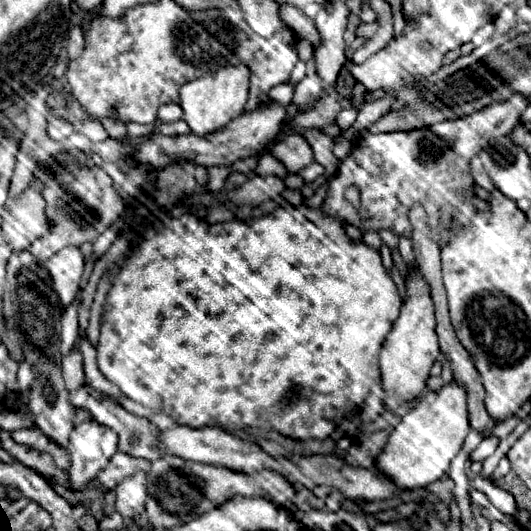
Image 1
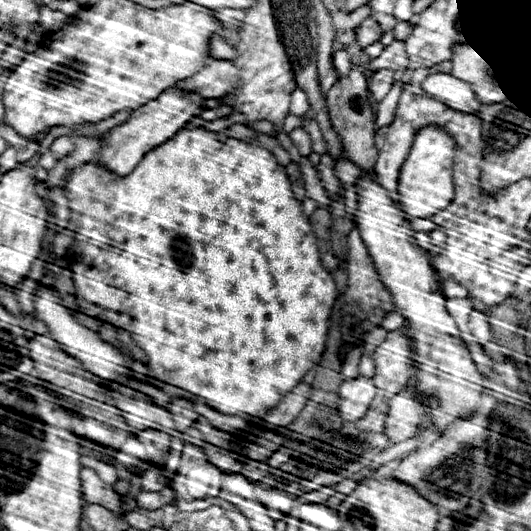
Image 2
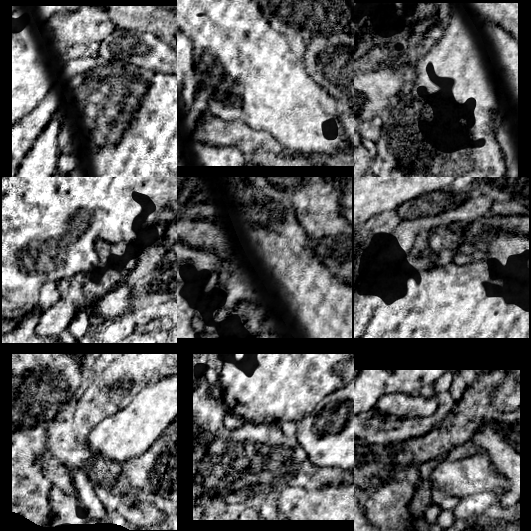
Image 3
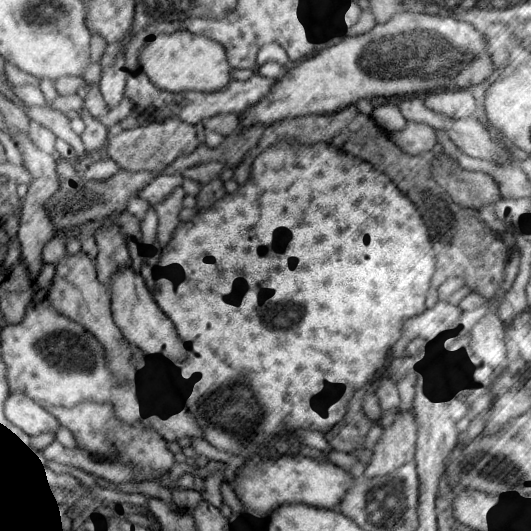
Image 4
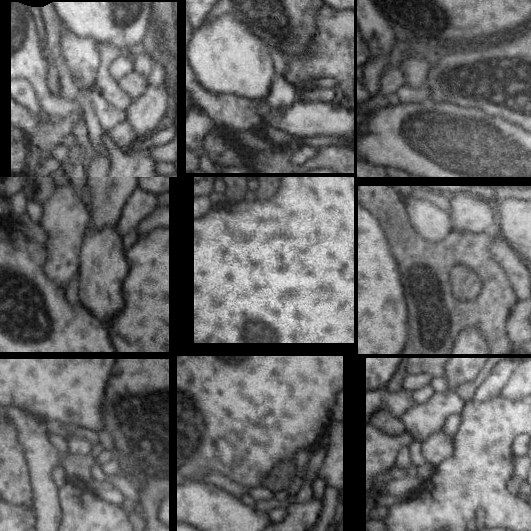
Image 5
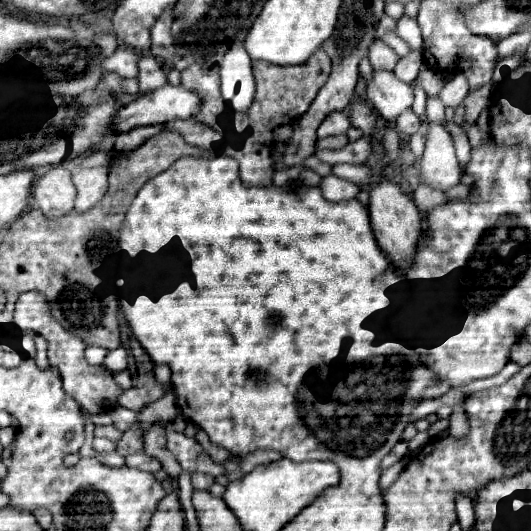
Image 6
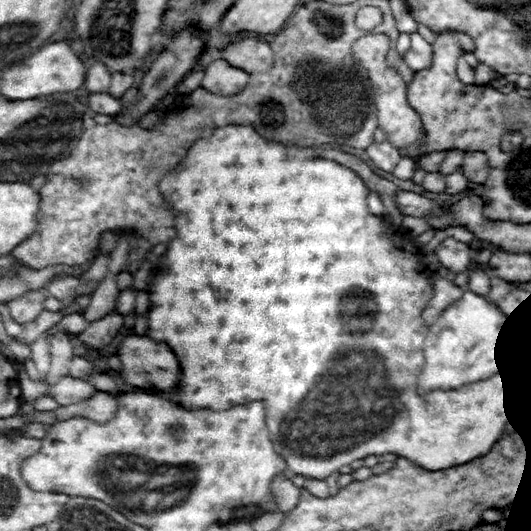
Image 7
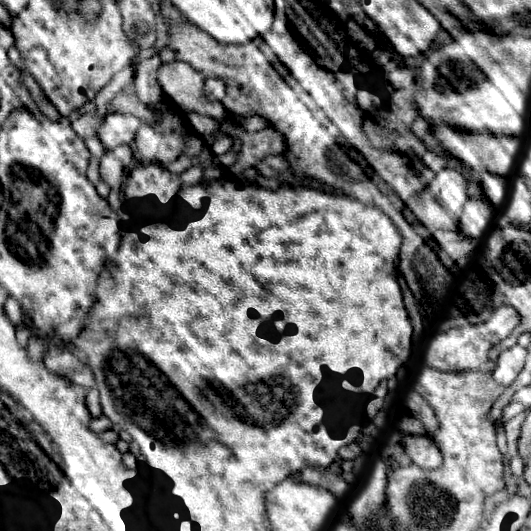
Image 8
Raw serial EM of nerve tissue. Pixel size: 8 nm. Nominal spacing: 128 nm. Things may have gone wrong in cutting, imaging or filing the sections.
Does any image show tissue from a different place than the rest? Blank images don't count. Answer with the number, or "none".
3

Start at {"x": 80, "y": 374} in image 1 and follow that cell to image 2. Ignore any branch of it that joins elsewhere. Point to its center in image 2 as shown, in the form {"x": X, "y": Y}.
{"x": 254, "y": 471}

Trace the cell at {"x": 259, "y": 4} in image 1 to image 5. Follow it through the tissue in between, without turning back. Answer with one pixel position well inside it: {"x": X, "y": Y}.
{"x": 143, "y": 114}

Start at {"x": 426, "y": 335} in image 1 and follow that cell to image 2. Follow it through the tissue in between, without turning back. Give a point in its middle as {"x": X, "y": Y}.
{"x": 147, "y": 126}

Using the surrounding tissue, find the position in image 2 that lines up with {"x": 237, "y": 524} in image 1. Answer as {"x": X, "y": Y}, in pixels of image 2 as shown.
{"x": 52, "y": 403}

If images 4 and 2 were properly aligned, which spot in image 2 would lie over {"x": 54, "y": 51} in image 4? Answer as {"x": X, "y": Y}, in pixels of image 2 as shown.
{"x": 450, "y": 27}

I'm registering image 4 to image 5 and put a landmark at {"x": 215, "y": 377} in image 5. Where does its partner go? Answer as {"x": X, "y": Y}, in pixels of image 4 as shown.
{"x": 271, "y": 351}

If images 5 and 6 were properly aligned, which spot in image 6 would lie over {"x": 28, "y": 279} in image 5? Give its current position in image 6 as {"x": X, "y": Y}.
{"x": 475, "y": 252}

